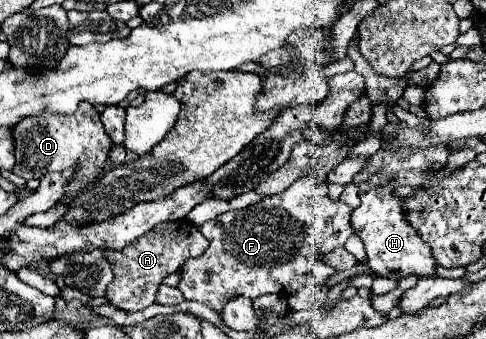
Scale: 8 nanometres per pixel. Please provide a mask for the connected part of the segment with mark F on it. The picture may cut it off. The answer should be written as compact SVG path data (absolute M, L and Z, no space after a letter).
M301 177L291 187L279 195L265 197L245 209L235 209L217 215L215 219L203 223L199 229L207 237L209 247L203 255L187 259L181 267L181 281L177 289L189 301L199 301L209 305L213 311L221 313L223 305L233 297L257 299L265 293L289 295L289 291L301 289L305 283L321 283L325 273L317 273L321 267L321 255L327 255L335 247L343 247L347 237L353 233L349 223L351 211L341 201L331 201L327 195L327 183L317 177Z

